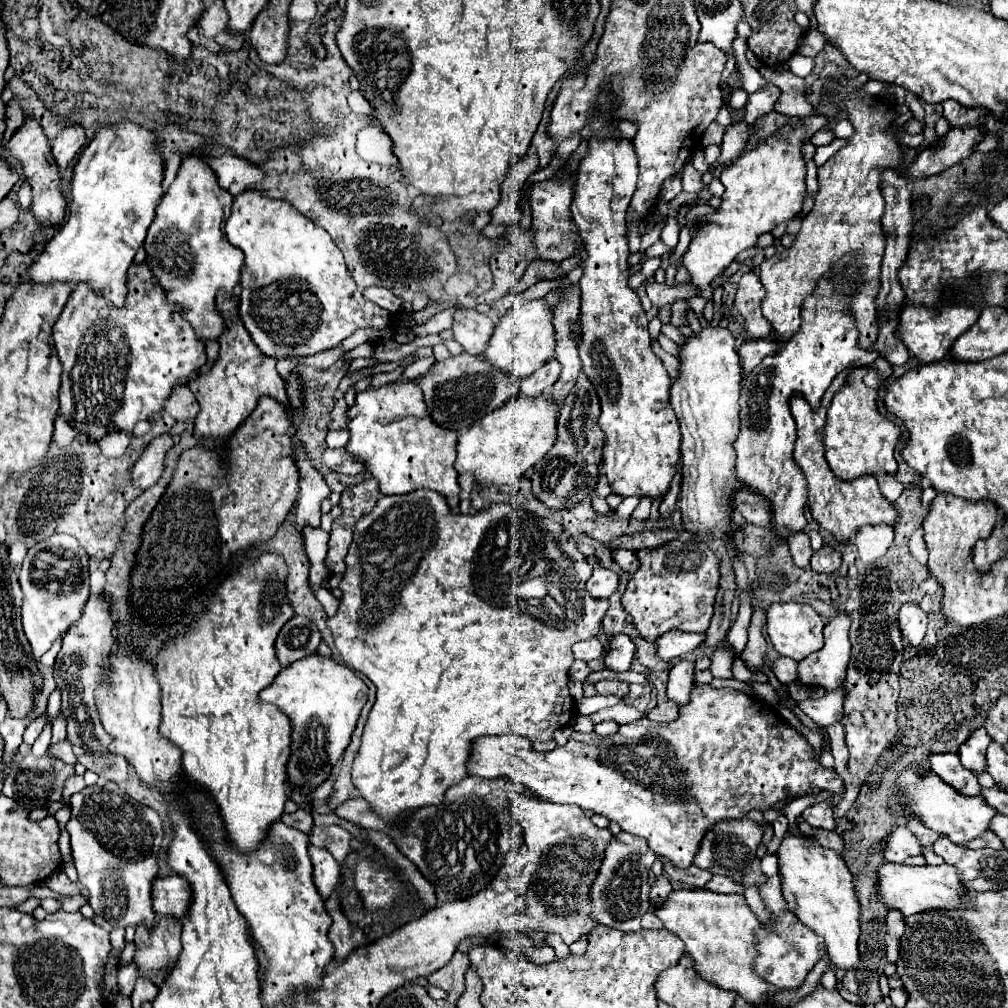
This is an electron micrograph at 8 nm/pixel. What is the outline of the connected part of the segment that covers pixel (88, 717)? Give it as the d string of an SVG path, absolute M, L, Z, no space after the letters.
M107 594L89 596L89 600L83 606L81 618L77 620L75 626L71 626L65 632L63 648L55 660L55 680L63 692L61 710L67 718L67 740L77 750L87 754L107 752L107 744L111 744L111 738L107 736L107 732L103 732L103 726L99 724L99 714L95 712L95 696L93 696L93 690L97 688L97 680L103 672L105 658L115 642L111 634L113 620L109 608L111 608L111 598Z

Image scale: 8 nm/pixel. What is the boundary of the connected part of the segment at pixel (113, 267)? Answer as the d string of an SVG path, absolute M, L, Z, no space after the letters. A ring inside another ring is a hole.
M129 120L99 126L73 168L69 216L45 244L43 254L29 268L27 278L39 284L67 282L77 286L87 282L99 296L115 306L123 306L127 296L127 268L155 220L155 208L163 196L161 182L161 148L149 128Z

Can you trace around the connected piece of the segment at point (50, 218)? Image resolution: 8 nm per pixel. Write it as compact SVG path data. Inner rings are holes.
M27 118L25 124L13 134L13 138L7 144L7 154L11 158L21 160L23 164L23 172L27 176L27 180L31 180L33 184L33 202L31 202L31 212L35 214L35 218L41 224L59 224L65 216L65 196L63 196L63 188L61 188L61 176L57 170L57 162L51 154L51 140L45 136L43 128L39 126L37 120Z

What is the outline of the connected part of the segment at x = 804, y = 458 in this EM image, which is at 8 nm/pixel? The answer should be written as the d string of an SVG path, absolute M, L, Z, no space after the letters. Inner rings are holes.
M853 370L843 372L831 382L831 386L827 388L827 392L823 396L823 402L821 402L819 410L809 408L807 400L803 400L801 394L791 396L791 414L795 416L795 422L797 422L797 442L795 442L795 450L793 450L793 460L803 470L803 476L807 480L809 510L811 510L813 518L825 530L829 530L839 542L849 542L855 536L857 528L861 528L865 524L873 524L873 526L875 524L889 524L889 526L893 526L895 520L897 520L897 514L895 514L893 506L881 496L877 480L873 476L861 476L857 480L843 482L843 480L837 480L837 476L831 472L831 468L825 460L825 450L823 442L819 438L819 428L823 428L823 424L826 422L831 398L835 396L837 388L841 388L843 382L847 382L847 376L851 372ZM793 398L797 398L797 400L793 400Z

